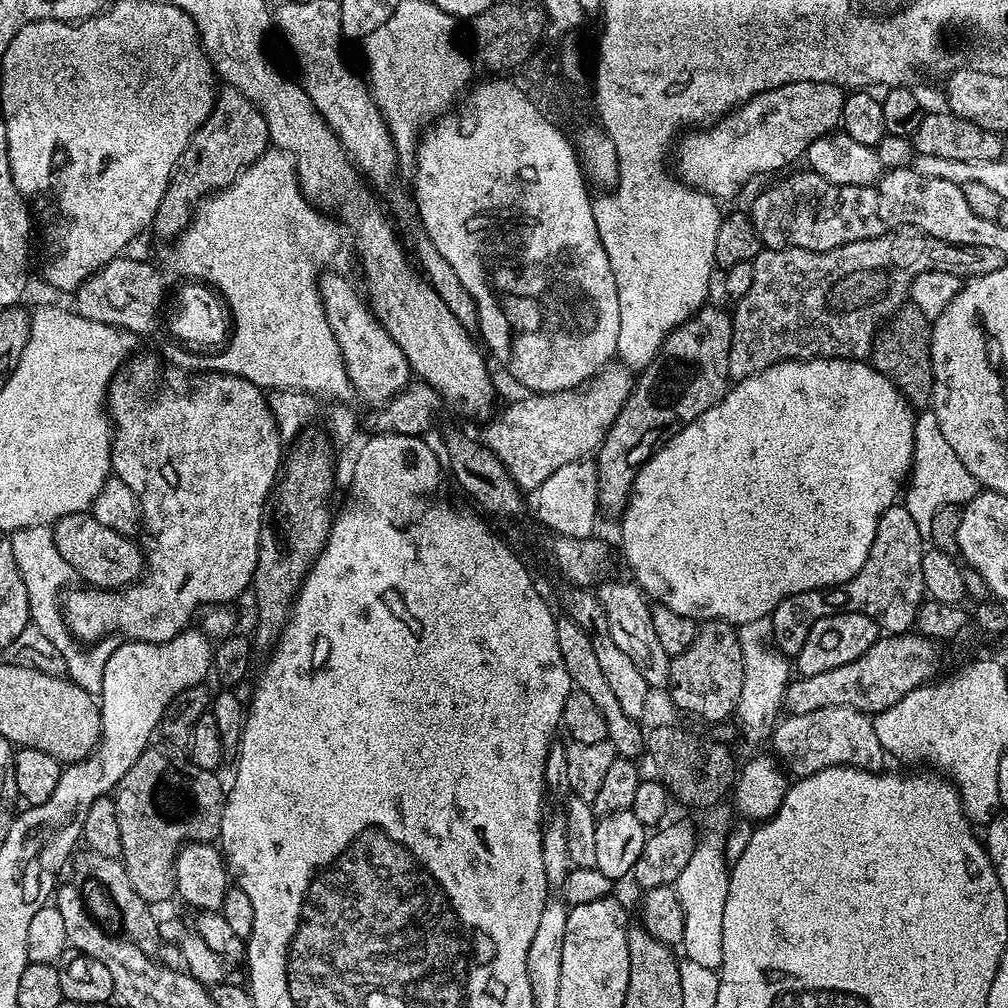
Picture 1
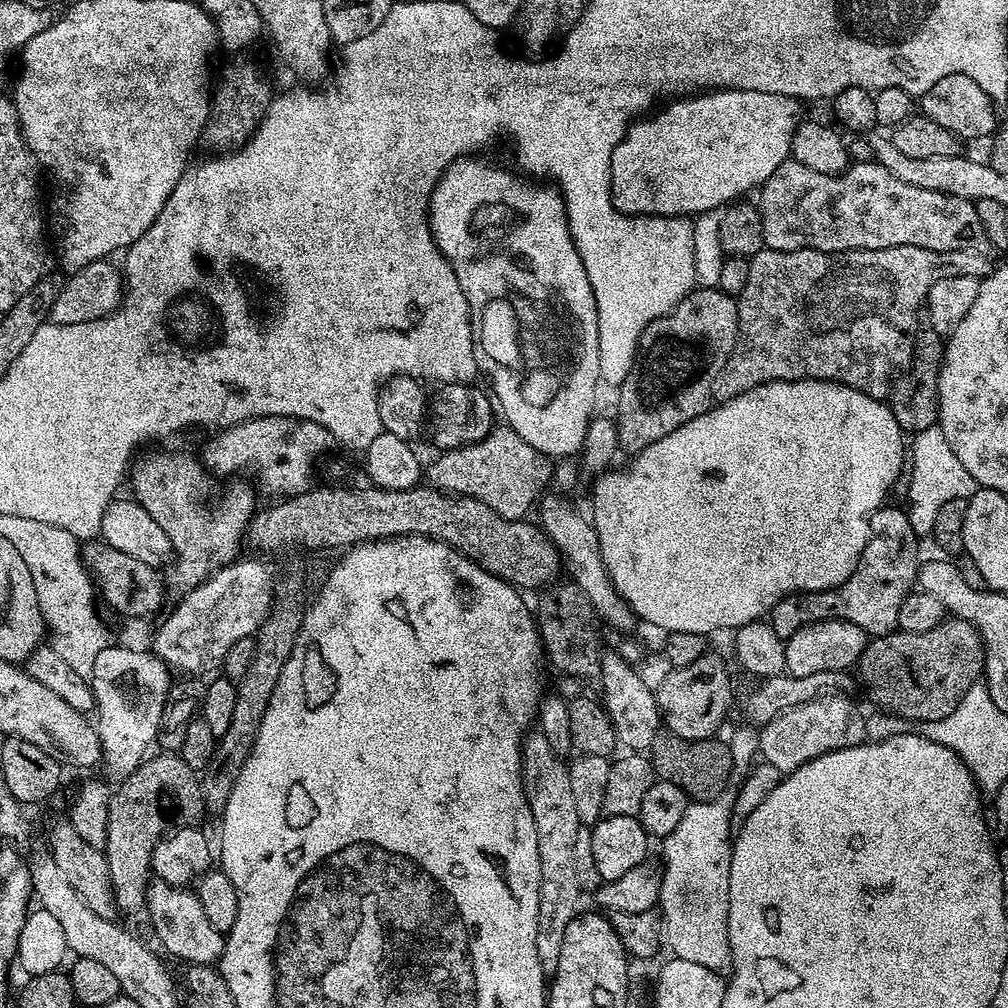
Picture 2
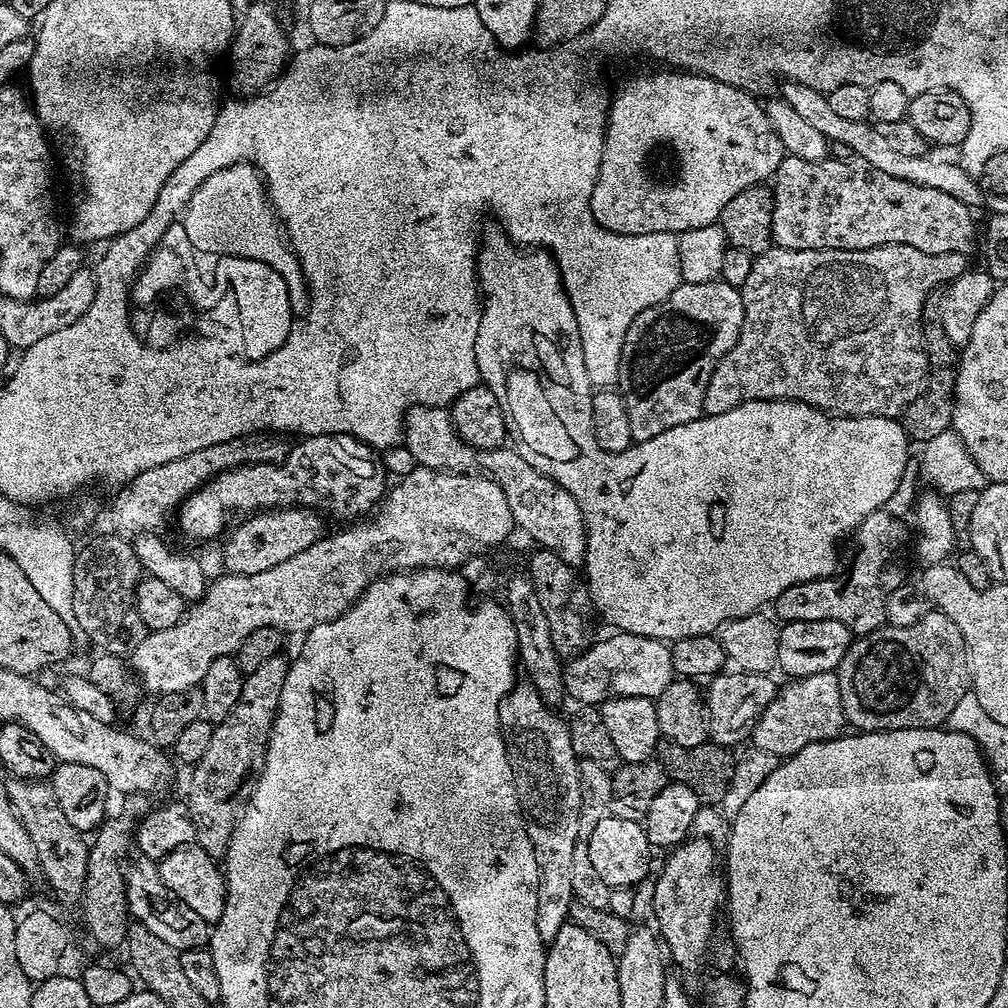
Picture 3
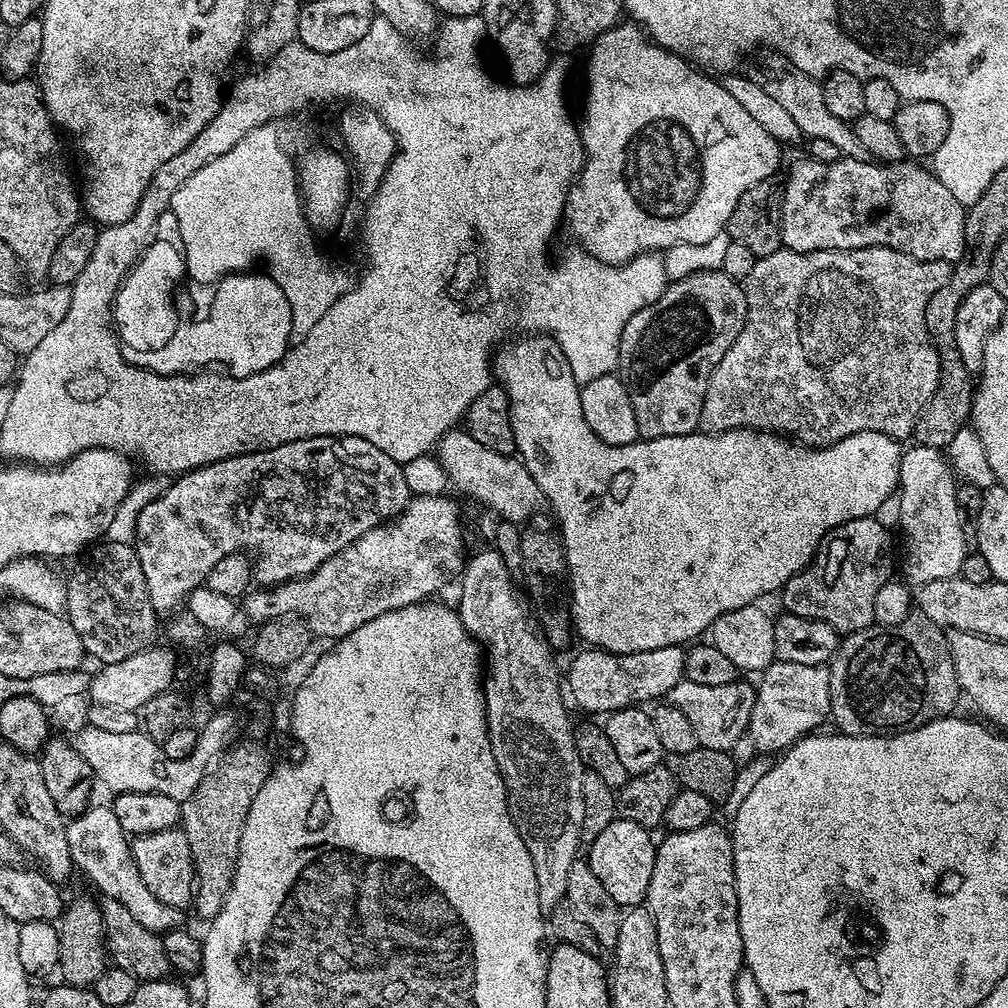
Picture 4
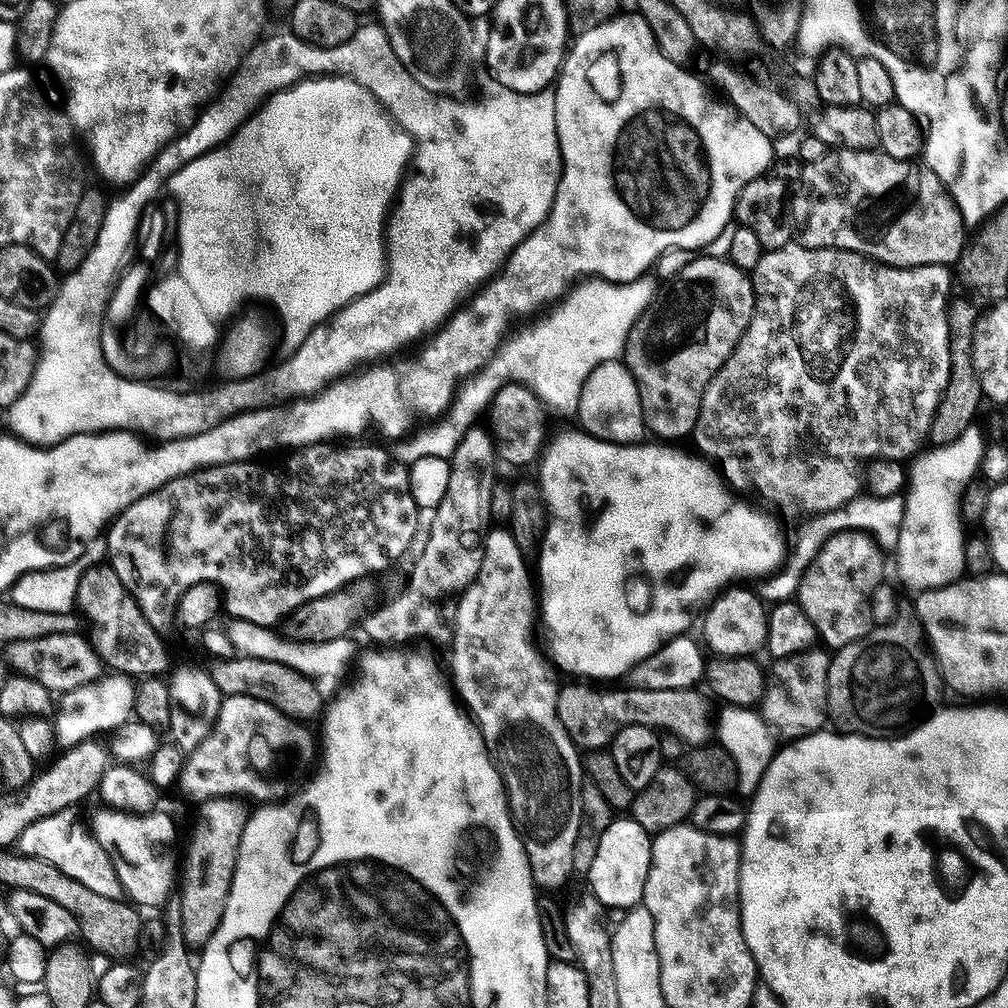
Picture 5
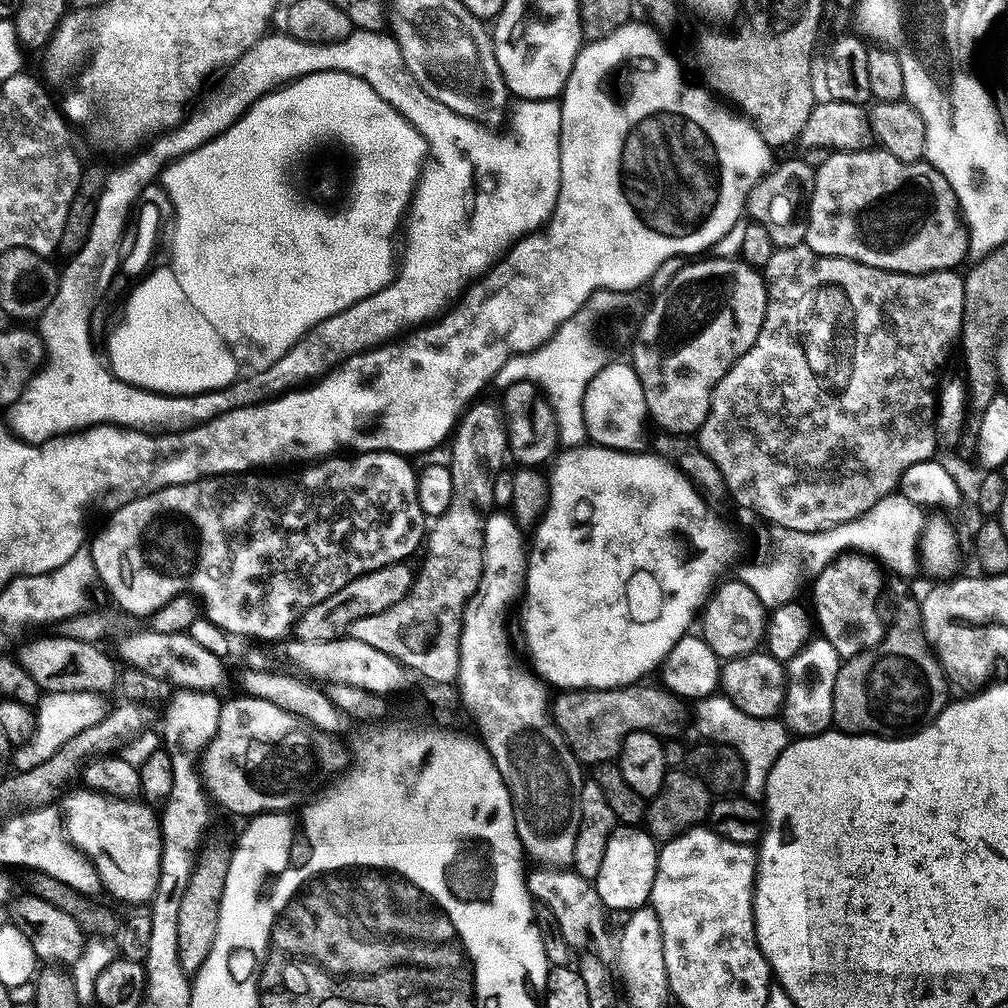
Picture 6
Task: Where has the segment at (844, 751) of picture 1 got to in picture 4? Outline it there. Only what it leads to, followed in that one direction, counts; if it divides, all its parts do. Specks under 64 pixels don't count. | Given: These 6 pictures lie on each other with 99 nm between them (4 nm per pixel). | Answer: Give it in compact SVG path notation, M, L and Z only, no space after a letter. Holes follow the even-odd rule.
M776 660L769 665L759 677L760 684L755 685L756 701L750 714L750 722L746 733L747 739L752 739L753 749L757 753L780 754L797 744L805 736L815 733L823 720L827 721L832 715L830 702L830 674L823 664L818 666L801 666L799 662Z

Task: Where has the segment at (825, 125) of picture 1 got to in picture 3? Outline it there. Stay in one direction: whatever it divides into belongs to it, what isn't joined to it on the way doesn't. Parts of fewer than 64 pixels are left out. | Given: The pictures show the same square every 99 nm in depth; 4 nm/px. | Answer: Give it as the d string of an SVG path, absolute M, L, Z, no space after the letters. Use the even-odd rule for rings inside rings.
M683 70L660 71L664 72L652 72L649 76L636 76L633 80L626 81L621 86L620 93L617 96L613 95L610 100L608 129L604 132L602 162L598 170L594 194L590 198L592 217L597 220L601 228L605 228L608 232L621 232L623 236L637 236L647 232L681 234L692 228L715 224L720 219L722 206L726 206L726 202L730 202L734 194L752 187L753 184L767 181L786 155L778 134L771 128L770 119L764 113L765 105L760 100L756 101L751 96L753 94L751 91L723 84L709 76L697 76Z

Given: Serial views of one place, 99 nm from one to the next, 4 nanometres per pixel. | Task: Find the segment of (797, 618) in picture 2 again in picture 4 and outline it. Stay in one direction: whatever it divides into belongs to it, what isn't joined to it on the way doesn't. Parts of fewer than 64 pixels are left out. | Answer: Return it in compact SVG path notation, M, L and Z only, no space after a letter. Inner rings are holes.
M875 515L854 518L834 530L830 530L820 541L816 556L794 578L784 583L778 593L778 599L784 603L784 612L794 614L798 618L814 618L818 622L826 622L835 632L847 634L869 627L877 619L878 601L882 586L893 579L892 559L896 552L892 549L893 533L889 528L876 520Z

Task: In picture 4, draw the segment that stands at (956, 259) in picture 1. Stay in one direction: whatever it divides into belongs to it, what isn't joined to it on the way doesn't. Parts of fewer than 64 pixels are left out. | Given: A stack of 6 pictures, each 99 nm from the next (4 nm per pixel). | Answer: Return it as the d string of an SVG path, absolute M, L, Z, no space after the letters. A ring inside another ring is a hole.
M782 246L774 254L759 257L754 270L750 270L748 277L742 282L746 298L746 322L738 338L734 338L730 350L722 354L722 362L718 362L714 374L710 374L710 382L706 386L706 394L700 411L700 428L713 434L729 432L735 428L771 430L813 448L837 444L842 438L859 432L878 432L886 434L891 440L904 442L907 436L909 439L915 433L916 423L922 410L931 402L938 390L940 377L938 350L924 325L924 307L926 302L930 302L930 297L940 292L943 284L951 280L952 264L949 261L919 260L893 248L859 248L841 252L795 252Z

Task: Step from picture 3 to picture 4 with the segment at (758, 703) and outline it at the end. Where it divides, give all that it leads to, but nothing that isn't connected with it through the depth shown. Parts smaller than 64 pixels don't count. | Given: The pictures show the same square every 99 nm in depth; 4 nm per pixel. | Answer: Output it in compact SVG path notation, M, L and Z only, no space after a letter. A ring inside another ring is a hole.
M738 678L726 686L702 686L699 682L682 679L668 691L666 700L686 714L686 722L690 722L690 727L694 729L699 747L732 752L735 744L745 739L750 714L754 710L756 690L744 678Z

